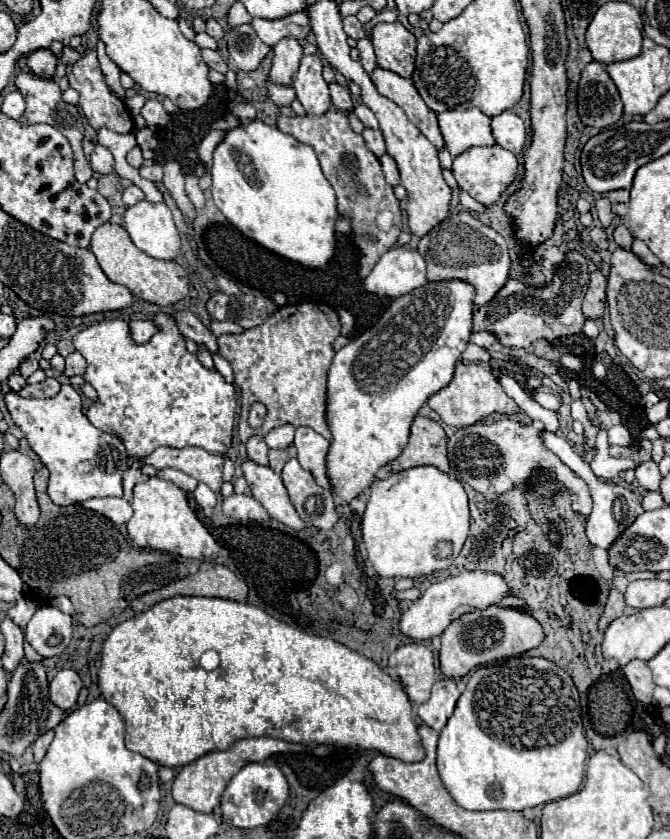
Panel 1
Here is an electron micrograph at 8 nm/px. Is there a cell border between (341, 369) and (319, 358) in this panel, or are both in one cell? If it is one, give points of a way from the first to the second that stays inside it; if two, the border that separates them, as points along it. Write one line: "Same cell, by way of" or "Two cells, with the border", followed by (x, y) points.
Two cells, with the border (331, 441), (332, 433), (330, 432), (326, 418), (327, 377), (328, 370), (330, 369), (330, 366), (332, 365), (335, 356), (335, 351)

